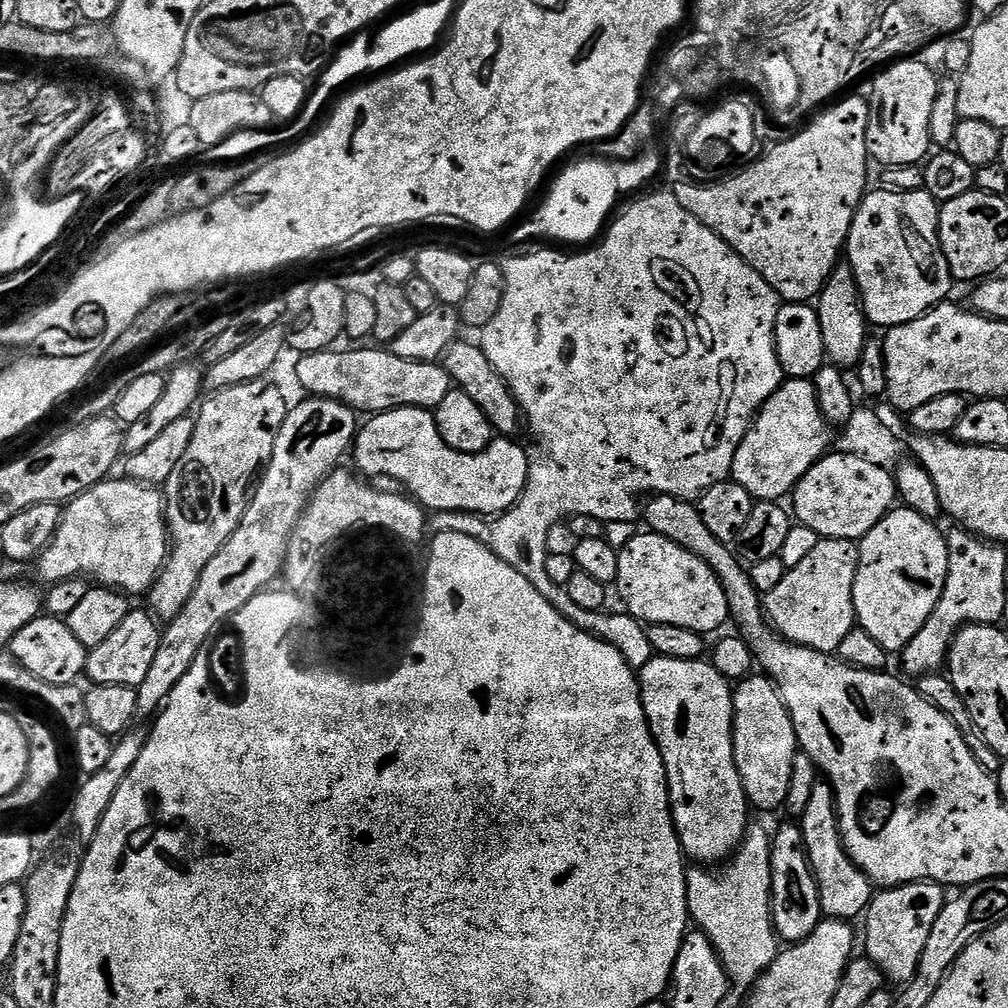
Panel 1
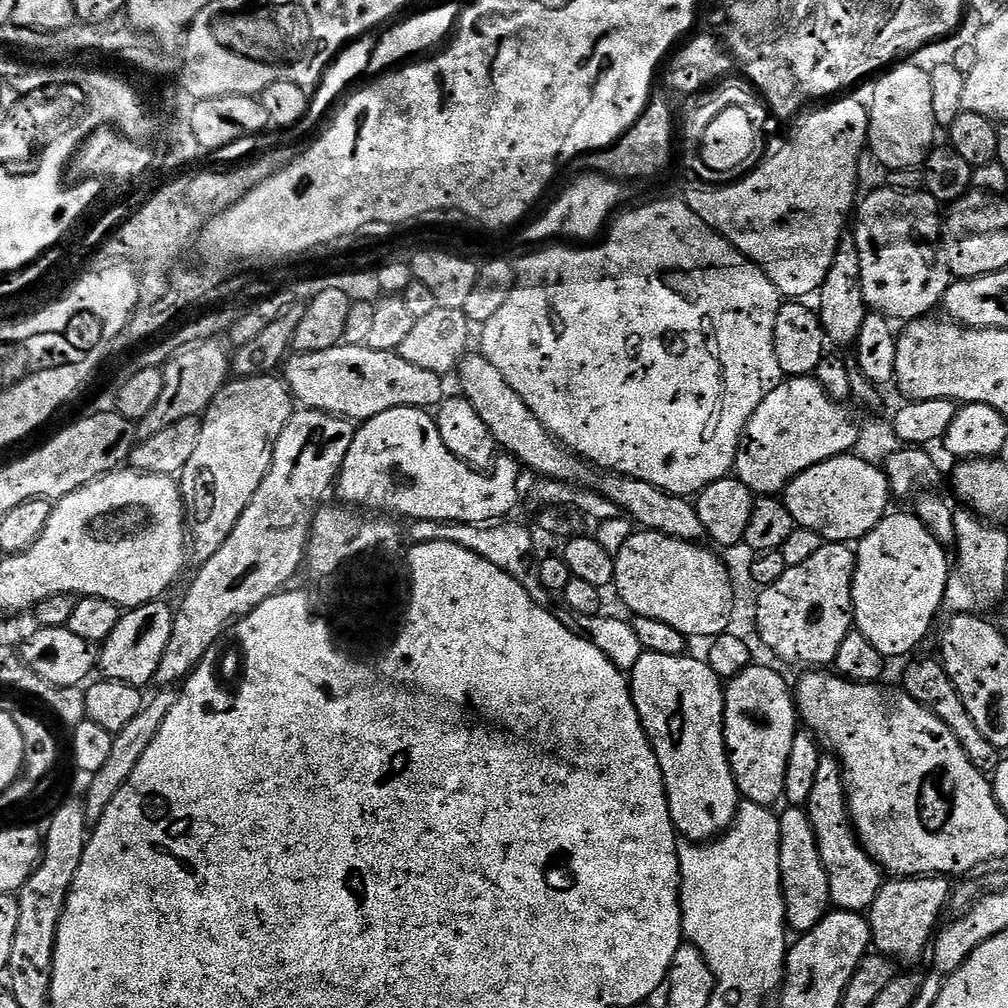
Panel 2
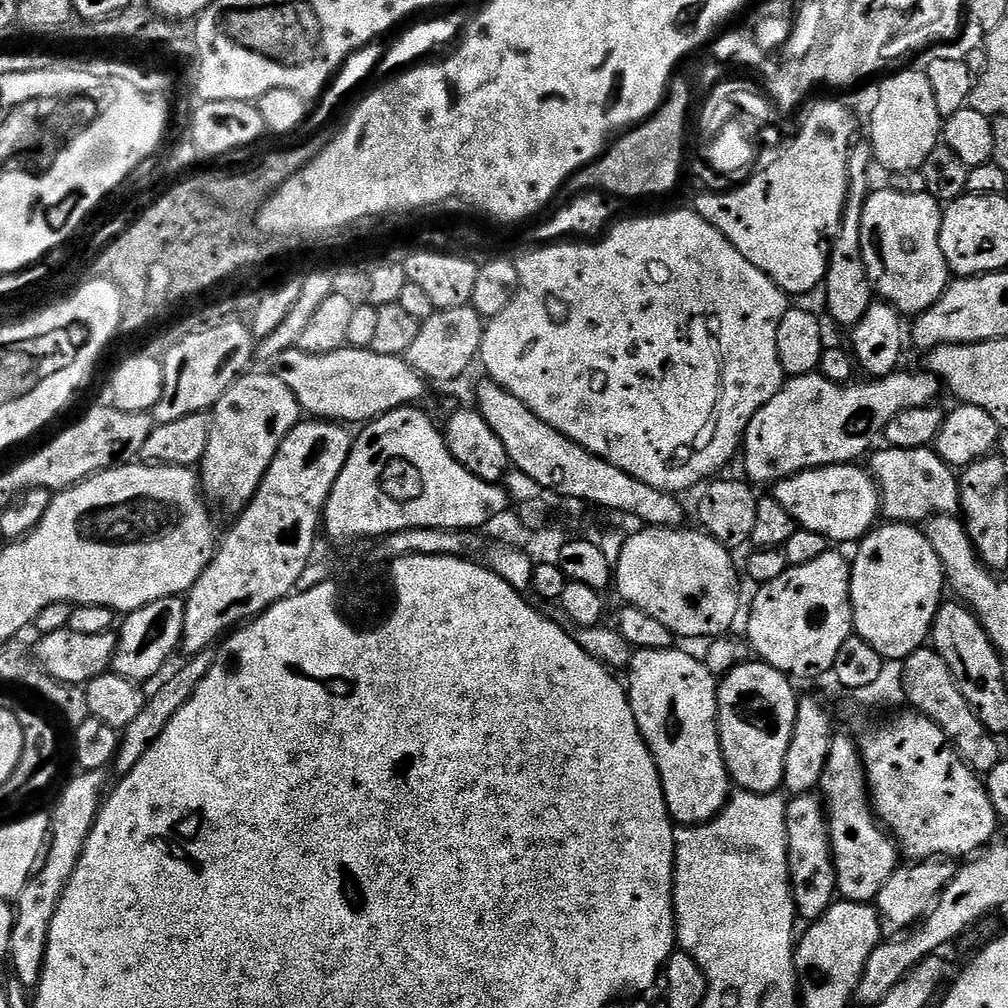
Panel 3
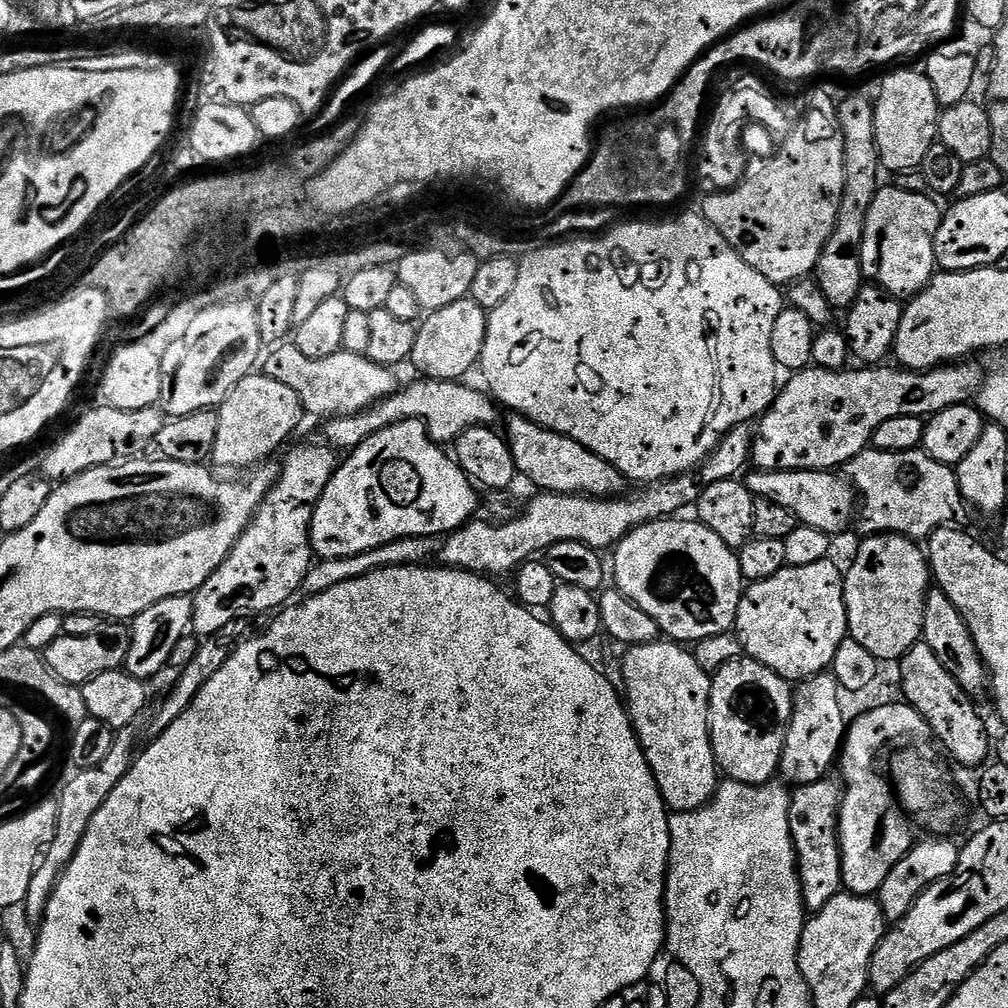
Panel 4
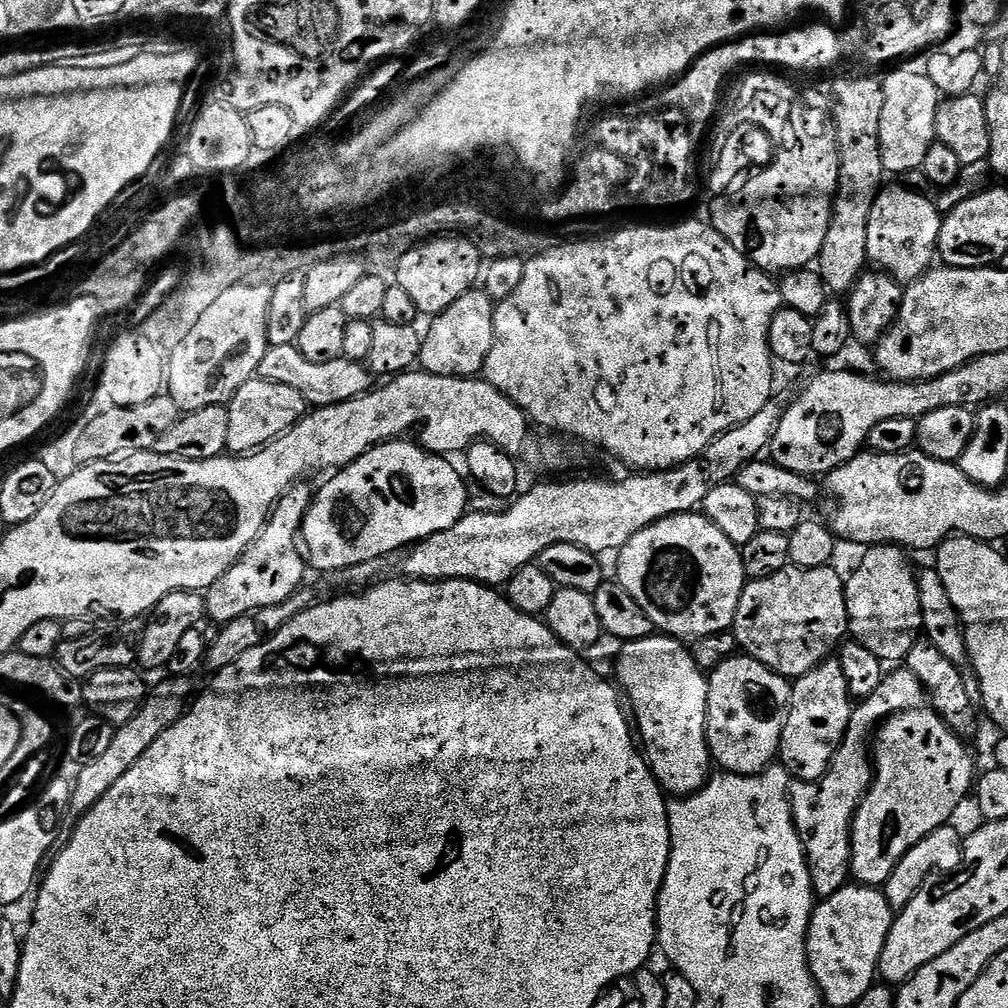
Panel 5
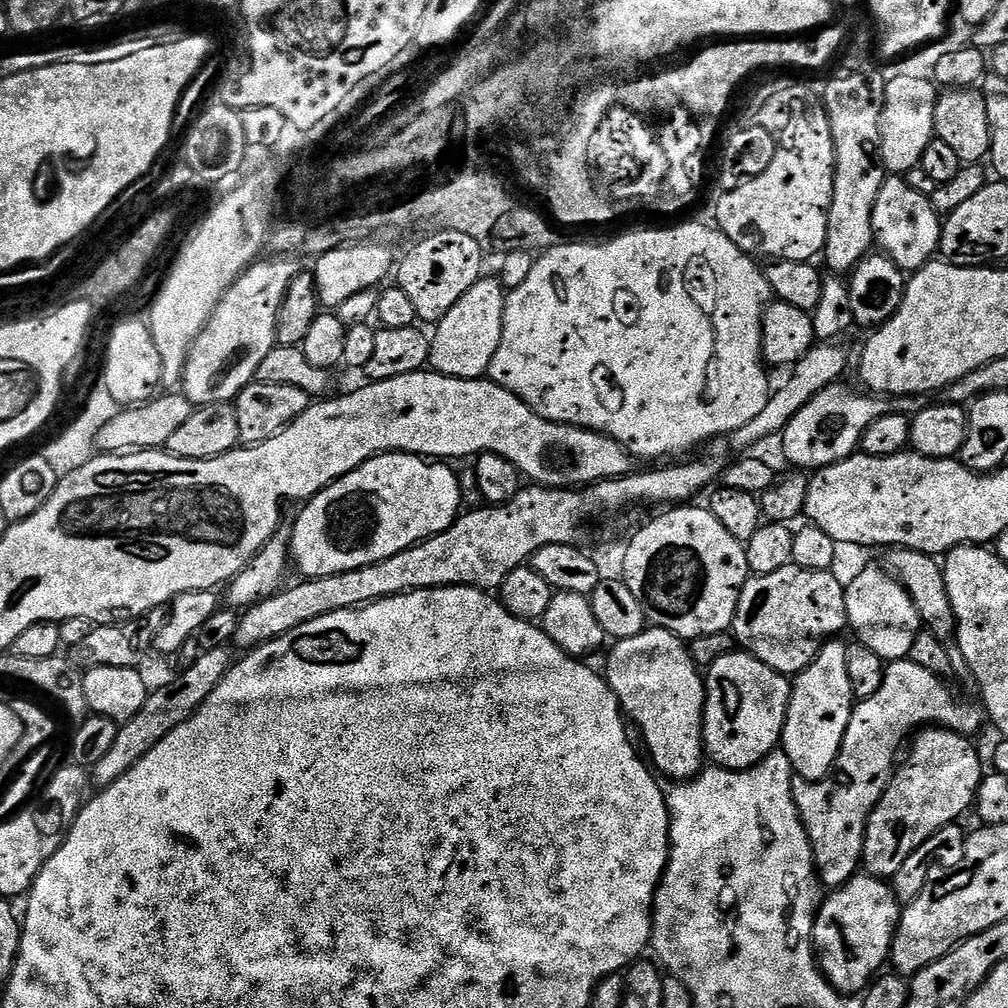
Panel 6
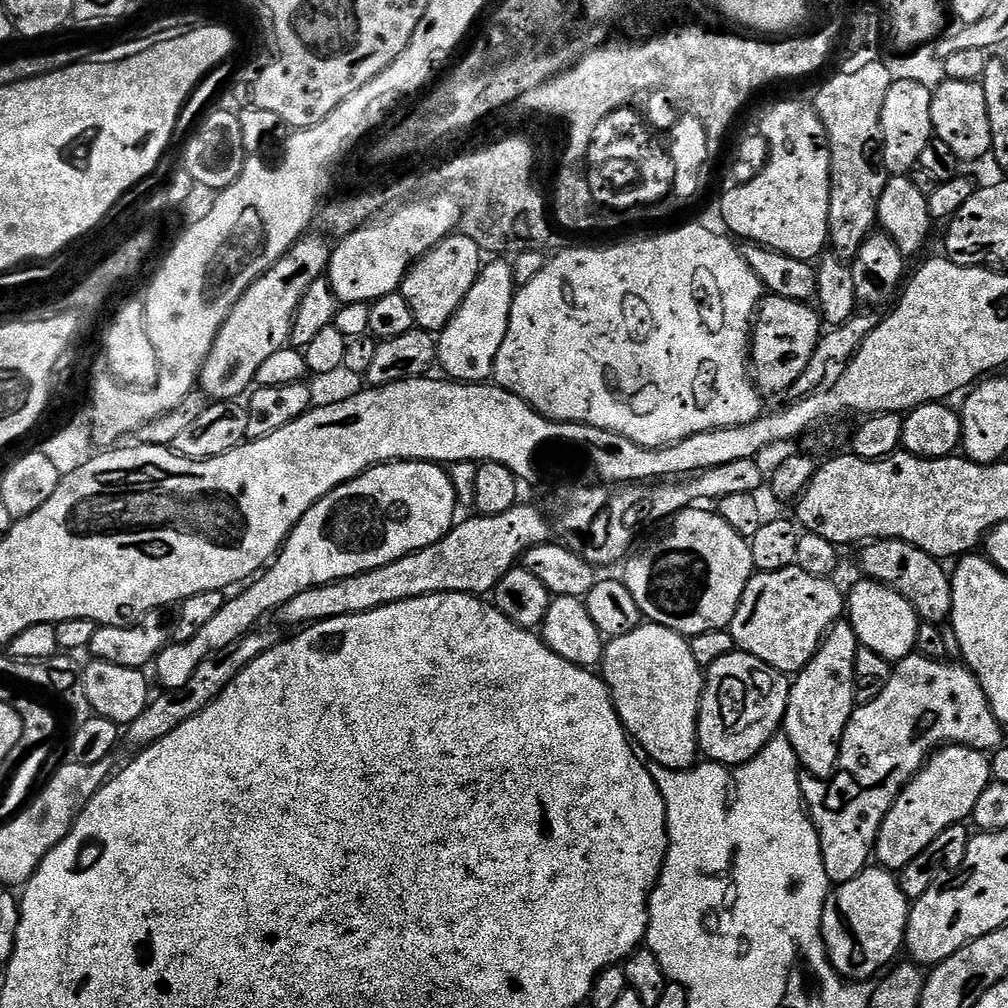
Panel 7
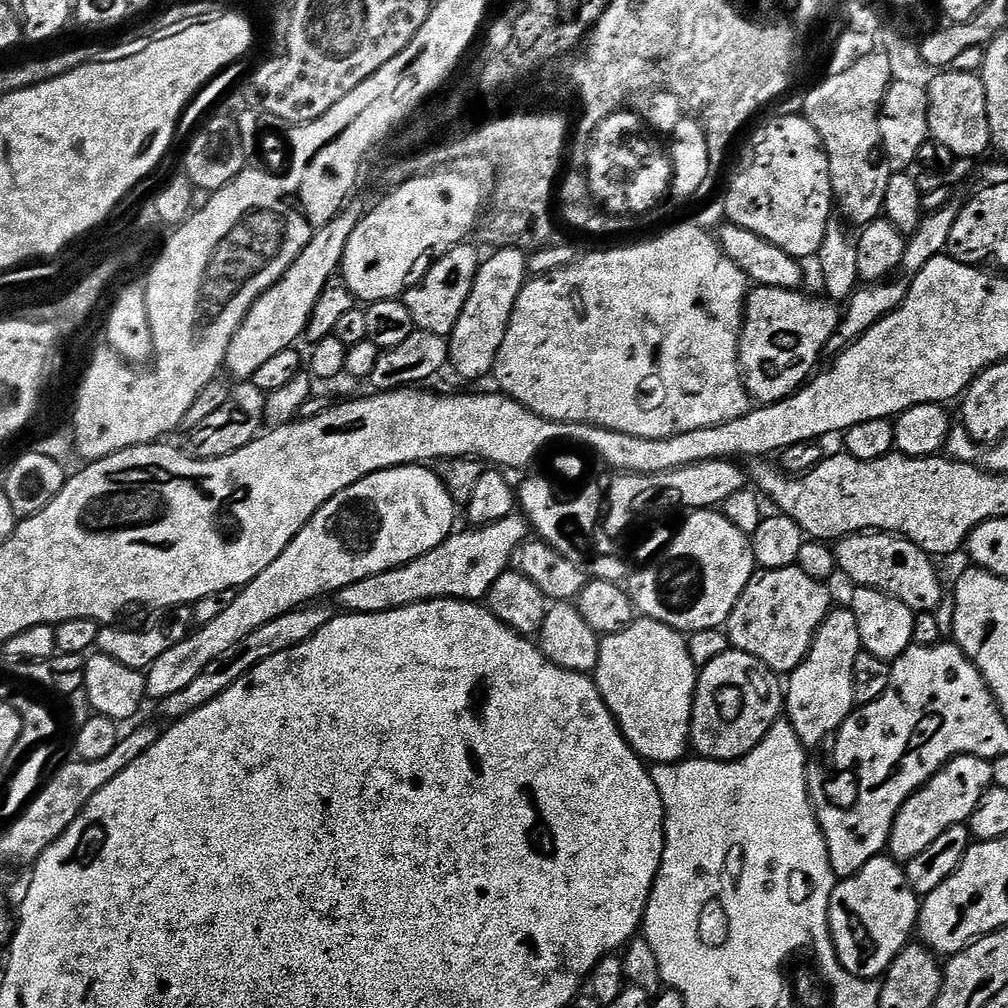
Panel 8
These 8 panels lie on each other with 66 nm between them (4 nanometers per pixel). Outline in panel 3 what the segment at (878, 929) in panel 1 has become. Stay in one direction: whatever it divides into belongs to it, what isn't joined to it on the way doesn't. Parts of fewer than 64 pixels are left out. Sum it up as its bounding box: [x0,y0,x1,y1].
[874,858,957,934]

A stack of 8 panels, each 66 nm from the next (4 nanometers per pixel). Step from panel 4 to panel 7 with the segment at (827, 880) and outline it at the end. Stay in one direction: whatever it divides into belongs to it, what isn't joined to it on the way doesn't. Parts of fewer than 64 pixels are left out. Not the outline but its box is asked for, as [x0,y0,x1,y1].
[800,654,1002,886]

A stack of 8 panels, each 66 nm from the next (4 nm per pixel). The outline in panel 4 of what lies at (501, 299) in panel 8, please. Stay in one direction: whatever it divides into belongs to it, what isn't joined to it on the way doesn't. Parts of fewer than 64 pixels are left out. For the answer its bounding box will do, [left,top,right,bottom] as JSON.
[411,298,488,381]

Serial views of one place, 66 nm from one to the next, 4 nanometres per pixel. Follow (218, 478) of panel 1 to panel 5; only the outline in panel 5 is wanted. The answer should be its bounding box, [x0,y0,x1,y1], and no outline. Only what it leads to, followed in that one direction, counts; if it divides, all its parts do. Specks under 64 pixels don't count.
[226,378,309,454]

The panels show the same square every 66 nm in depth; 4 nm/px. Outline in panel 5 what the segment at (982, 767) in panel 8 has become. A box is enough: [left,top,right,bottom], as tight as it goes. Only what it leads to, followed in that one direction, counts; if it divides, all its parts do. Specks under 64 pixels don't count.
[851,706,977,886]

